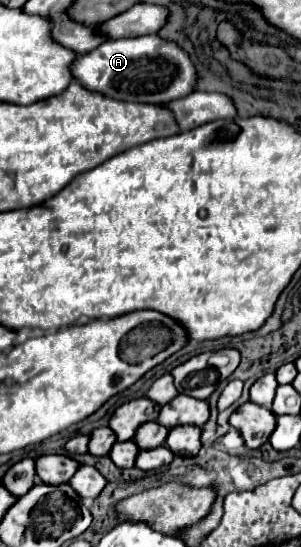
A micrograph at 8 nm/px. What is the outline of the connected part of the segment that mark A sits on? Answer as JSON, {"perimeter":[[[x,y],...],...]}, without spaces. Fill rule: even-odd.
{"perimeter":[[[144,35],[144,37],[134,37],[134,39],[122,37],[122,39],[106,41],[100,47],[96,47],[94,51],[82,55],[76,61],[72,75],[84,87],[88,87],[92,91],[100,91],[112,99],[136,101],[136,103],[156,103],[156,105],[164,105],[164,103],[170,103],[174,99],[186,97],[190,93],[194,93],[196,85],[198,85],[196,65],[192,63],[190,55],[176,41],[162,39],[160,35]]]}

